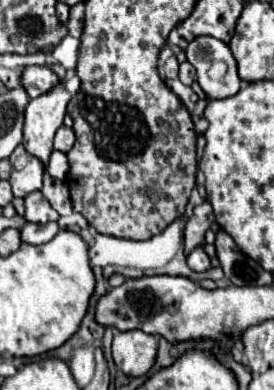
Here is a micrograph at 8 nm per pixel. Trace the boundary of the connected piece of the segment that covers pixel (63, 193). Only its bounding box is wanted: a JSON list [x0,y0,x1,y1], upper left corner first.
[41,174,73,216]

